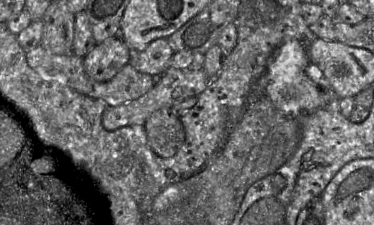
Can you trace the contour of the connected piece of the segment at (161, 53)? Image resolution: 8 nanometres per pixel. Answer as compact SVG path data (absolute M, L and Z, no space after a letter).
M159 38L149 43L145 50L141 52L130 50L130 54L129 63L134 69L154 76L164 73L174 52L167 38Z

